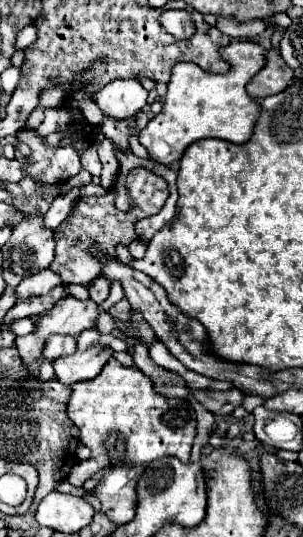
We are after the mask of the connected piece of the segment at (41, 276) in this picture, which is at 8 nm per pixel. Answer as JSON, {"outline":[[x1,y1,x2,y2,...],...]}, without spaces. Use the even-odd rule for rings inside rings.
{"outline":[[40,271,38,275,30,275,26,279,22,279,22,283,16,287,18,291,18,299,30,299,34,295,44,295,50,289,54,289,56,285,64,285,60,275,54,275,54,271]]}

